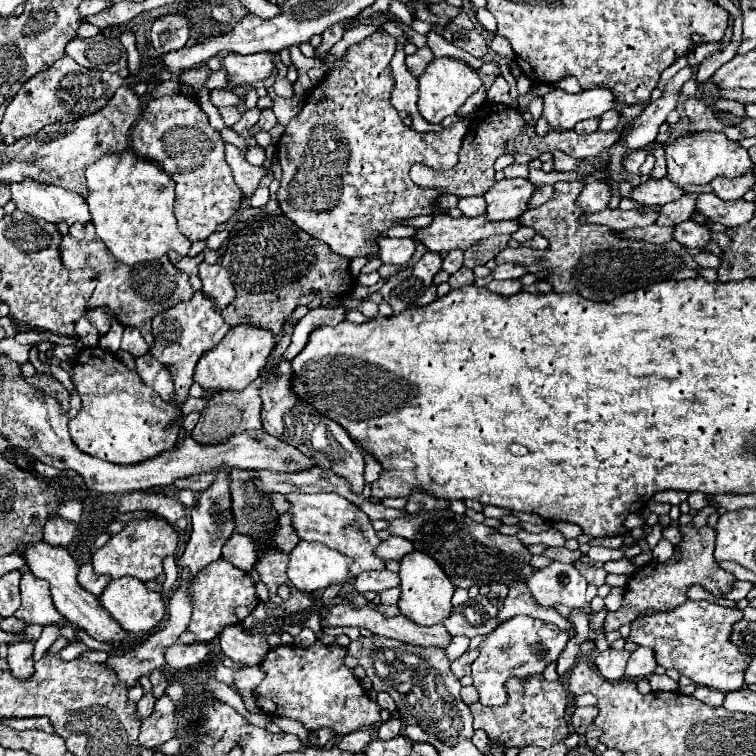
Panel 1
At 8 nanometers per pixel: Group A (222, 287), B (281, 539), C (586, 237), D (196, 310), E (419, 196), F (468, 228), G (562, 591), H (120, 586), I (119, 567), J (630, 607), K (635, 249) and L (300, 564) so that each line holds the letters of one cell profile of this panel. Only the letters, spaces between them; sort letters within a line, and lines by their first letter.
A
B
C K
D
E
F
G
H
I
J
L

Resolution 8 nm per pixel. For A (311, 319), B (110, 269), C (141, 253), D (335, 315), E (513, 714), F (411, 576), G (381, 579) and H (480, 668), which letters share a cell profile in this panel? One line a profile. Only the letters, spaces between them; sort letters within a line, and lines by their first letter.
A D
B
C
E
F
G
H

